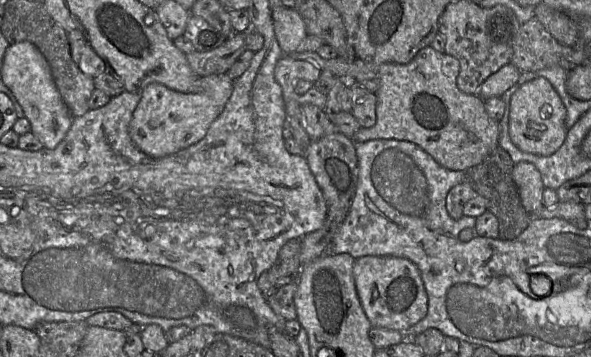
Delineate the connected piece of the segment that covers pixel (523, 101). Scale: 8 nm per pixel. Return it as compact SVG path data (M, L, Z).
M544 77L534 78L523 83L511 95L509 137L512 143L525 153L550 156L565 141L566 116L566 108L552 84Z

